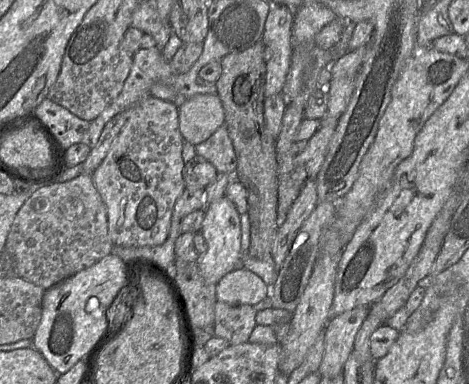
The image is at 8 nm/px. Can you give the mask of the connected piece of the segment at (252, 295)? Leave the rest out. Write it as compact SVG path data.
M245 267L232 270L216 284L216 296L229 305L251 305L269 294L269 287L256 273Z

